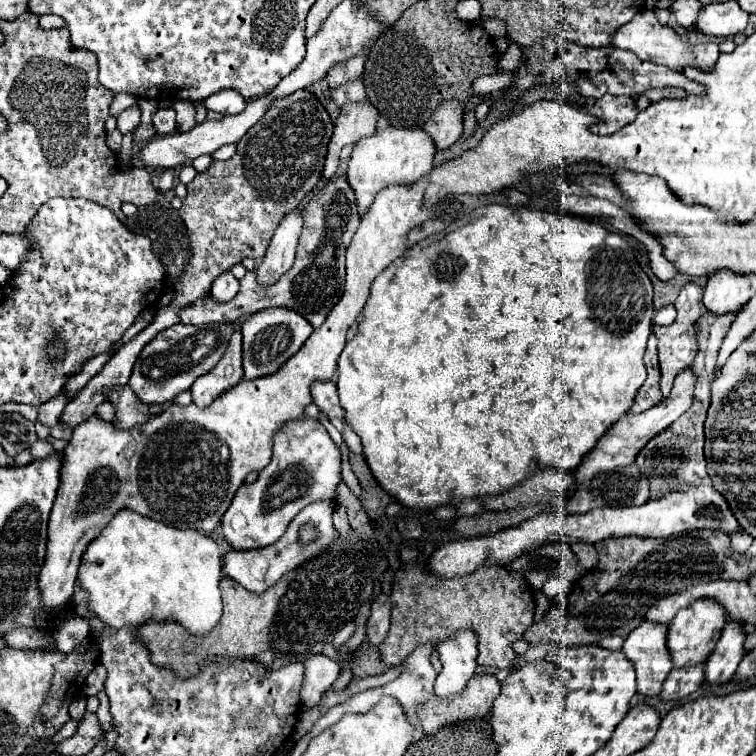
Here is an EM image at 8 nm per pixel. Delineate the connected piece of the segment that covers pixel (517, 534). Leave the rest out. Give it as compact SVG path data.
M699 484L691 486L687 492L671 492L661 498L653 498L643 506L617 506L617 508L595 508L587 514L571 514L571 516L557 516L557 514L539 514L521 522L519 526L505 528L495 534L475 536L475 538L461 538L449 540L441 544L435 554L429 558L429 568L441 576L463 576L473 572L483 564L501 564L507 566L515 558L525 552L531 552L547 542L587 542L595 544L599 540L607 540L611 536L645 536L645 538L669 538L689 530L721 530L725 534L739 532L741 526L733 516L727 500L711 486Z

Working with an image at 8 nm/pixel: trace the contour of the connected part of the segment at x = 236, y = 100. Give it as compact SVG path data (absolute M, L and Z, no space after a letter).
M227 90L227 92L217 92L215 96L207 98L203 104L207 104L207 110L215 110L225 116L235 116L245 110L247 100L243 100L243 96L239 92Z

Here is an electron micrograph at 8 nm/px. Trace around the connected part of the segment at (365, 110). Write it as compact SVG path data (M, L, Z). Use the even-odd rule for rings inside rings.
M367 100L351 102L341 108L341 114L335 122L333 136L329 140L327 160L325 160L325 168L323 168L325 180L329 180L335 174L343 146L355 144L363 136L371 136L375 132L377 118L379 118L379 110L375 106L371 106Z

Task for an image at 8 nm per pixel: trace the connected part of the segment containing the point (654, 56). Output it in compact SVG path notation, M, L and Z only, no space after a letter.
M641 10L631 22L613 30L611 32L611 46L621 48L621 50L629 50L629 52L637 54L637 58L641 58L641 60L647 60L653 64L663 64L667 68L677 68L677 70L683 70L685 66L711 68L711 64L715 64L715 58L719 56L719 48L715 42L703 42L697 46L683 44L679 34L671 26L663 26L655 18L653 10Z

